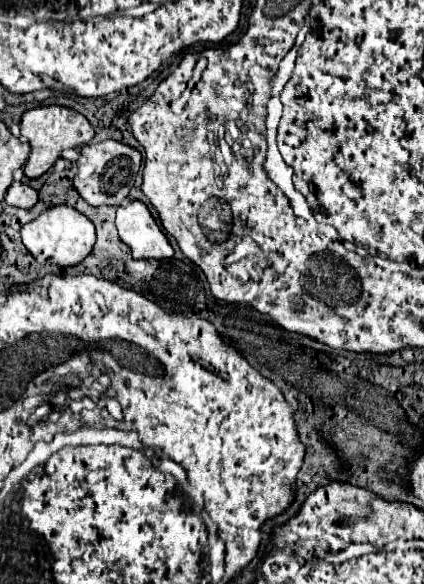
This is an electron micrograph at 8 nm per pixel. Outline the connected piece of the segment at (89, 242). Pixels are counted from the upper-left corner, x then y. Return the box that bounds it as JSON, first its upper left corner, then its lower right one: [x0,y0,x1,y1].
[20,206,96,268]

